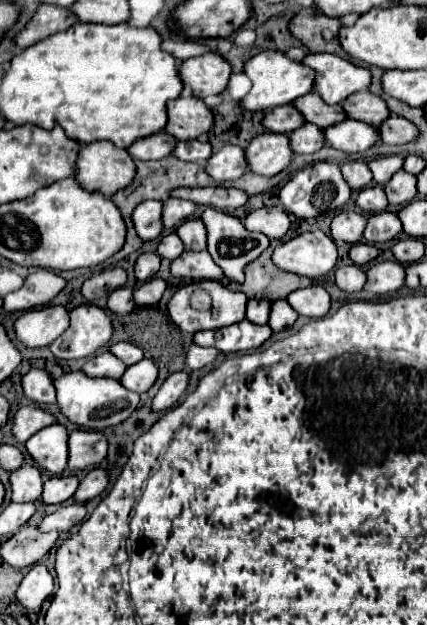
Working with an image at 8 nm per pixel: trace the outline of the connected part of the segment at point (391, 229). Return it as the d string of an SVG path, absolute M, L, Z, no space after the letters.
M383 211L383 213L373 213L367 219L367 227L365 227L363 237L369 243L385 243L385 241L395 239L401 231L403 231L403 225L401 225L397 213Z

